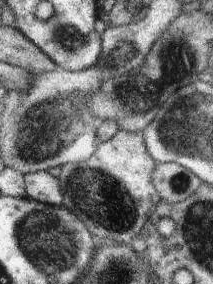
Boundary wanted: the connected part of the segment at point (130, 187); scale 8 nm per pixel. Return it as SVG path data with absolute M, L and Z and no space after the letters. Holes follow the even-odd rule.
M121 130L115 139L103 143L101 149L85 163L69 163L62 168L60 180L65 207L93 229L93 235L115 243L131 243L147 227L151 215L163 203L153 181L157 160L151 157L145 143L145 132ZM101 167L101 169L99 169Z

